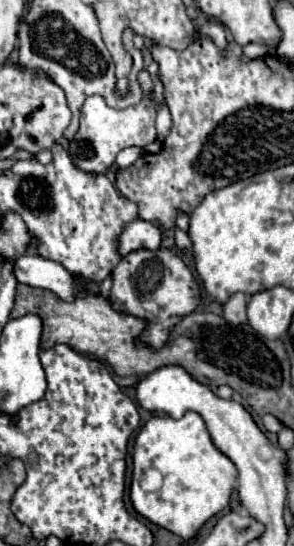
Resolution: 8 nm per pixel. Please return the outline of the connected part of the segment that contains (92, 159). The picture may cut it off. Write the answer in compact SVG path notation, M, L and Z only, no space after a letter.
M142 69L138 73L138 81L144 91L144 97L140 103L130 105L126 109L108 107L100 95L92 95L86 99L86 103L82 105L82 115L80 115L80 131L70 141L70 149L68 149L76 167L80 167L86 173L100 175L100 173L108 171L108 167L114 163L116 155L124 147L146 147L148 143L156 141L154 119L156 119L158 101L154 97L154 83L146 69Z

